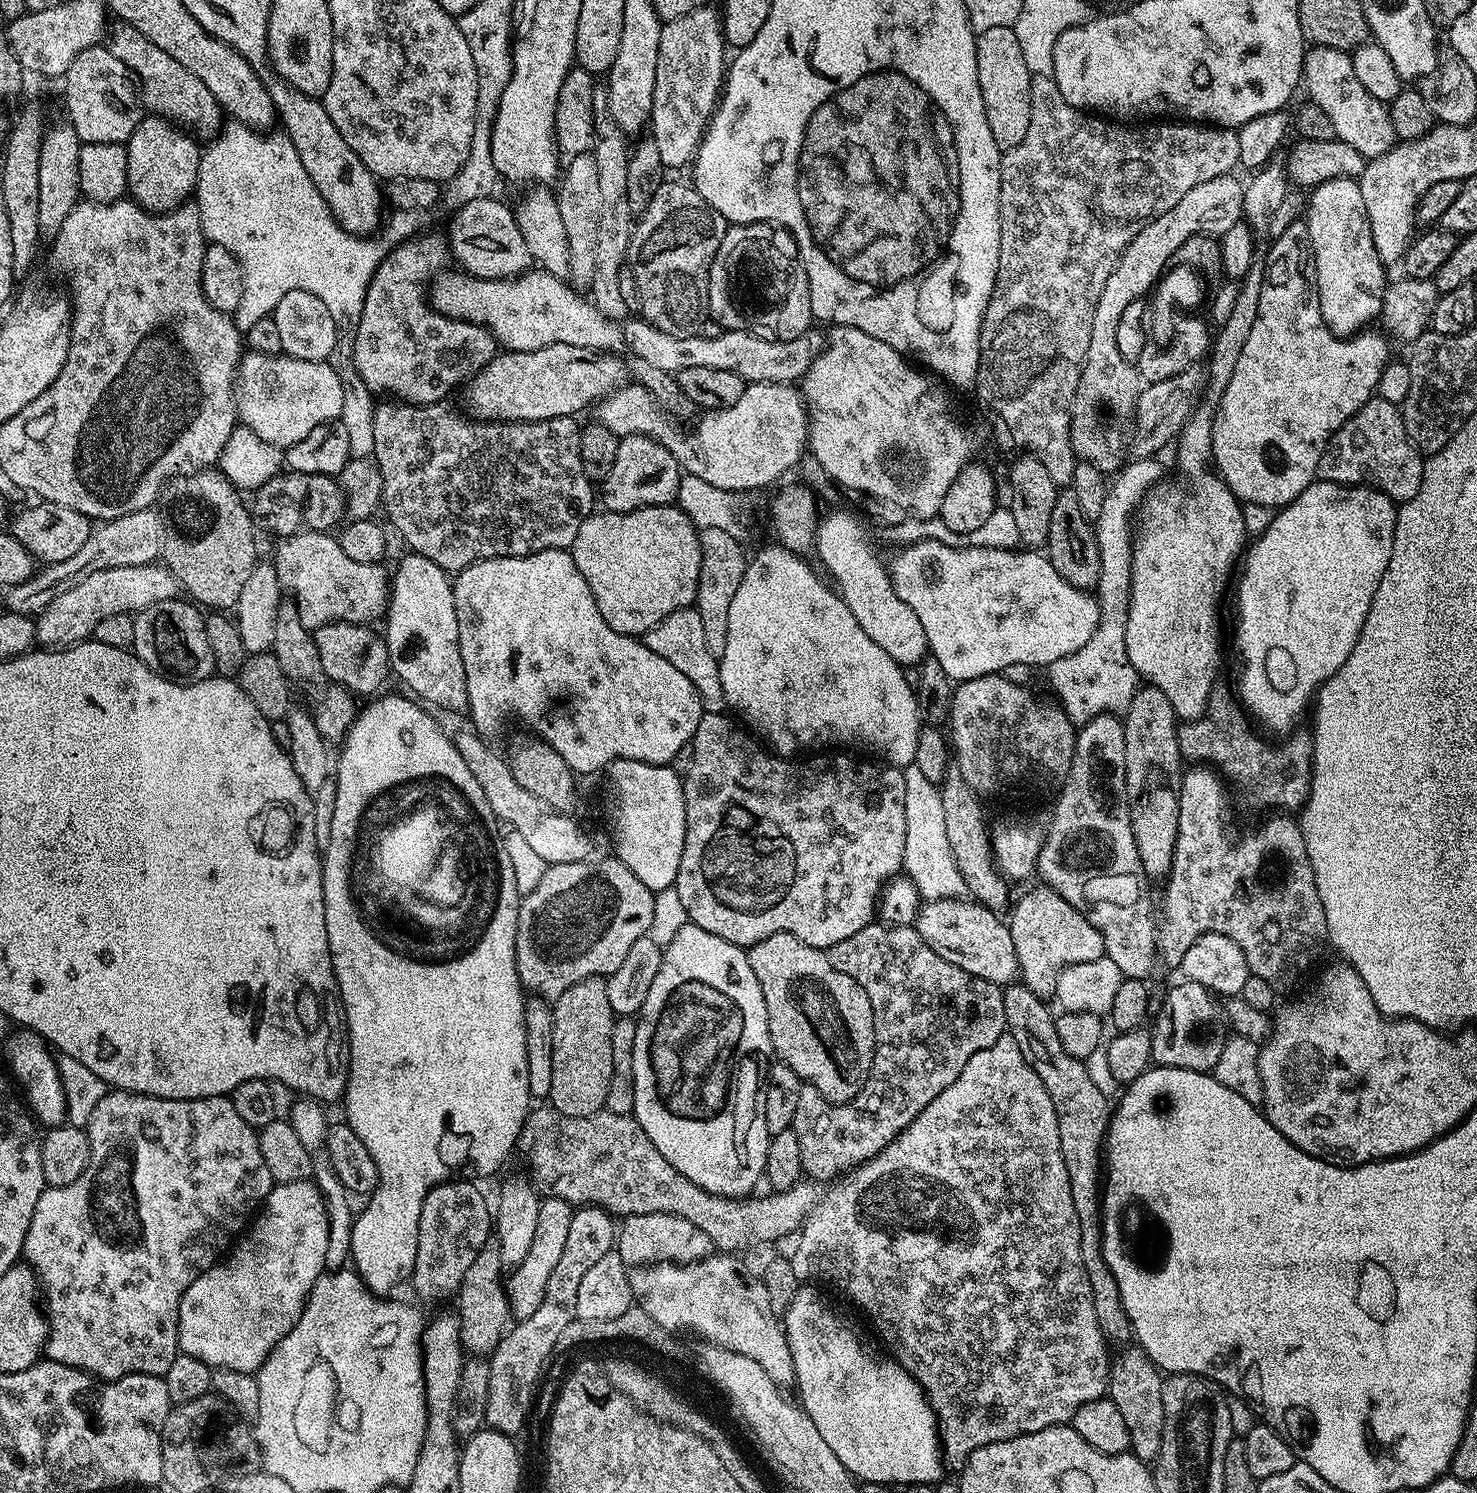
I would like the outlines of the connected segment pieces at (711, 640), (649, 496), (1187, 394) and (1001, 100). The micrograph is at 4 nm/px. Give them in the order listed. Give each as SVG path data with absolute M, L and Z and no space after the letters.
M699 529L702 554L702 574L694 607L702 614L702 631L706 634L706 650L719 658L726 650L726 630L730 630L730 601L742 583L748 569L749 557L744 556L745 545L726 534L726 530Z
M625 436L618 446L618 454L614 458L614 466L610 466L610 474L602 481L604 488L604 504L603 507L610 512L633 512L635 508L648 508L652 504L672 504L678 494L678 486L682 479L682 469L680 463L674 458L674 454L670 454L670 450L666 450L666 446L662 446L657 440L651 440L649 436Z
M1203 367L1187 368L1174 378L1166 378L1162 382L1145 383L1138 394L1134 424L1136 420L1136 452L1135 459L1155 457L1156 451L1173 438L1179 437L1180 431L1196 409L1206 383L1206 372Z
M991 27L982 30L976 37L976 57L978 58L978 86L982 90L982 102L986 110L986 122L994 134L994 142L1007 150L1018 146L1030 130L1032 113L1032 81L1034 75L1022 58L1021 44L1013 27Z

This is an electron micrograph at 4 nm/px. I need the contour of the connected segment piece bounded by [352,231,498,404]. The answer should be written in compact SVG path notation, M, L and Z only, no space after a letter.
M427 232L397 244L376 268L374 278L366 290L366 302L362 306L356 327L356 341L352 347L354 366L368 389L374 394L387 394L409 404L438 404L447 401L448 395L456 387L457 391L461 385L478 375L498 354L496 339L487 328L471 324L469 320L444 316L426 299L430 281L450 264L450 249L445 233Z

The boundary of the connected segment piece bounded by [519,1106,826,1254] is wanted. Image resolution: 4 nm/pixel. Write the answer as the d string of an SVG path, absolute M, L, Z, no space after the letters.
M551 1106L536 1107L540 1108L533 1107L525 1115L524 1131L520 1134L519 1143L528 1147L527 1175L532 1188L541 1197L557 1196L573 1206L605 1208L616 1218L642 1214L681 1216L686 1218L686 1222L698 1226L698 1230L702 1230L702 1234L712 1240L713 1249L724 1254L739 1253L739 1248L748 1248L751 1244L772 1244L783 1236L791 1237L799 1233L808 1215L820 1205L826 1195L825 1189L820 1189L823 1187L817 1181L807 1178L802 1178L790 1190L772 1192L768 1196L733 1198L710 1194L710 1190L702 1190L702 1186L690 1182L686 1174L674 1170L674 1166L670 1166L670 1162L666 1162L666 1158L658 1154L658 1146L654 1146L654 1142L646 1138L635 1115L623 1116L601 1110L589 1116L567 1116Z

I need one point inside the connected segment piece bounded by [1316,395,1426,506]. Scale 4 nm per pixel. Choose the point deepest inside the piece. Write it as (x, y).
(1372, 449)

